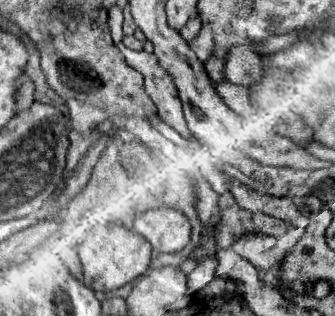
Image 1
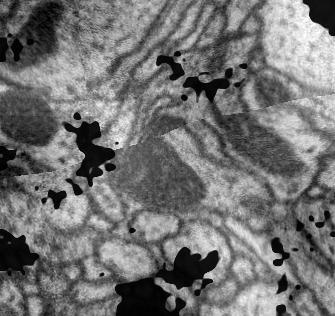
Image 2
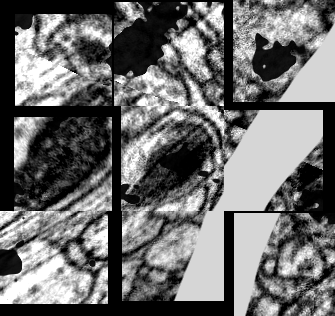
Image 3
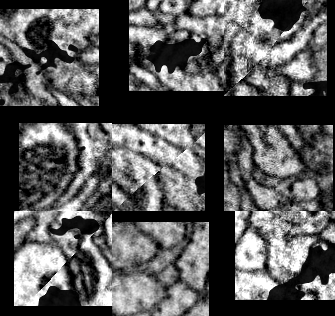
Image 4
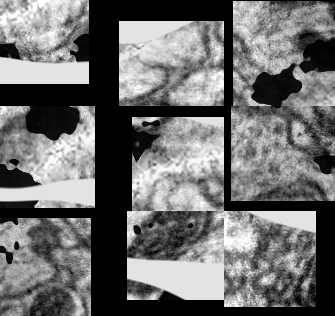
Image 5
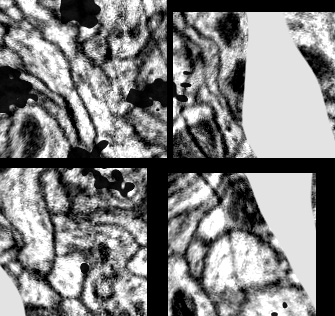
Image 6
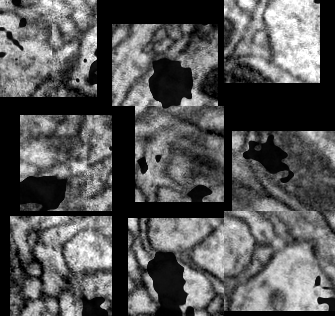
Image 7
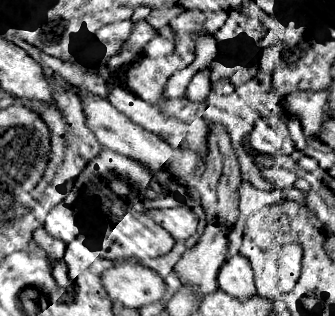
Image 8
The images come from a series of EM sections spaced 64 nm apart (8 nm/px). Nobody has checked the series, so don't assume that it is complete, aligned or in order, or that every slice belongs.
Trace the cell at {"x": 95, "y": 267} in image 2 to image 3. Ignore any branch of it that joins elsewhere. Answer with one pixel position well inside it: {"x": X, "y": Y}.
{"x": 267, "y": 311}

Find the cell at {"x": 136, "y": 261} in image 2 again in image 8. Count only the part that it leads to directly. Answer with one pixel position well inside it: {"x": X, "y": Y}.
{"x": 133, "y": 285}

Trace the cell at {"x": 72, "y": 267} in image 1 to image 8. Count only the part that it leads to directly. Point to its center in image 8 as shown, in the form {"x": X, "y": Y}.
{"x": 55, "y": 250}

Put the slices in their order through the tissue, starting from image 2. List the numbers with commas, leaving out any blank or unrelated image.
2, 5, 3, 7, 1, 6, 4, 8

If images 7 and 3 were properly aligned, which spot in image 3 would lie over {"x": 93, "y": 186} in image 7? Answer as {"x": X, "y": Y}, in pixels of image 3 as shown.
{"x": 287, "y": 203}

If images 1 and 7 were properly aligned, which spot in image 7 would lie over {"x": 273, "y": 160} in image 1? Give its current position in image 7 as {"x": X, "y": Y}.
{"x": 79, "y": 165}

